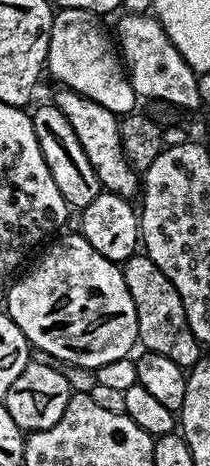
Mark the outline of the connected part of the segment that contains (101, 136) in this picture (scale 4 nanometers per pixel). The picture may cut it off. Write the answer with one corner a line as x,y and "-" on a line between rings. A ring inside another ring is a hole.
67,88
57,89
54,105
70,120
70,128
78,136
78,144
82,144
82,152
86,152
86,160
94,168
101,187
110,194
132,196
138,190
138,171
124,158
120,143
120,118
114,112
107,111
102,104
80,95

